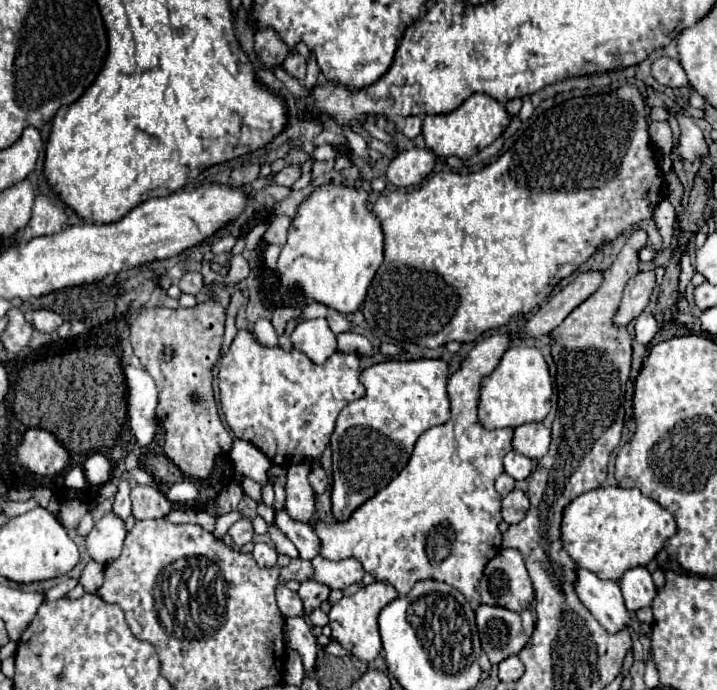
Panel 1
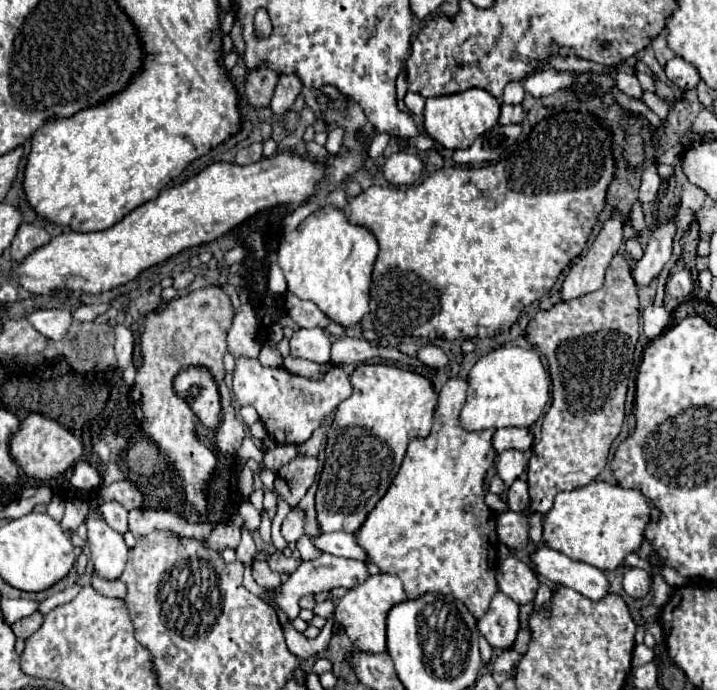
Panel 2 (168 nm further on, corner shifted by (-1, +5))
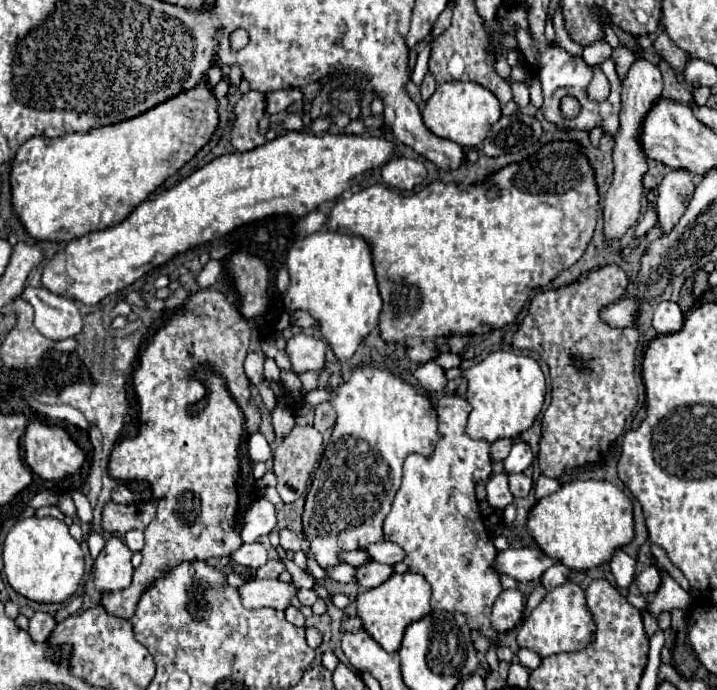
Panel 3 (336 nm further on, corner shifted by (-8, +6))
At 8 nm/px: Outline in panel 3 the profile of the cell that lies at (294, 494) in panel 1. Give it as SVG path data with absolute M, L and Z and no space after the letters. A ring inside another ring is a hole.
M284 528L280 530L280 546L288 552L298 552L302 550L302 544L304 544L304 538L300 534L294 534L292 530Z

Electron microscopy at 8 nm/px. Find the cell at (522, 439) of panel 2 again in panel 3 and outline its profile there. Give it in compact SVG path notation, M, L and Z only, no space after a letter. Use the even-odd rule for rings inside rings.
M500 438L500 440L492 442L492 446L490 446L492 458L494 458L494 460L504 460L504 458L508 456L508 452L510 452L512 444L514 444L514 440L512 440L512 438Z

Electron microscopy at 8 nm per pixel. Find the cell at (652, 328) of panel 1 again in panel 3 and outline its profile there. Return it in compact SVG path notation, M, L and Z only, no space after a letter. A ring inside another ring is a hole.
M660 302L654 310L654 330L658 334L672 334L682 328L682 310L676 302Z

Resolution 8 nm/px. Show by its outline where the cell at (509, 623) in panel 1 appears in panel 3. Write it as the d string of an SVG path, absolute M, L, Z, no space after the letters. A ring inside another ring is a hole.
M504 590L492 608L492 628L496 632L512 630L524 614L524 596L518 590Z

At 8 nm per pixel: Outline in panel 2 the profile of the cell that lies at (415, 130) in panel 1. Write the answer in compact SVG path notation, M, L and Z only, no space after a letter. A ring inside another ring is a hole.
M407 93L405 95L405 105L407 105L407 109L411 111L411 113L415 113L415 115L421 115L423 113L423 107L425 107L425 97L421 97L419 93Z

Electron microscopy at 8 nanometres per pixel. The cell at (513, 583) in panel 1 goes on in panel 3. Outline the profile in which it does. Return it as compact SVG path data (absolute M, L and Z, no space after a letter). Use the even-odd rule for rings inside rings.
M556 564L556 566L548 568L548 570L542 574L540 584L542 584L546 590L552 590L552 588L564 584L564 582L568 580L568 574L570 574L570 570L568 570L564 564Z

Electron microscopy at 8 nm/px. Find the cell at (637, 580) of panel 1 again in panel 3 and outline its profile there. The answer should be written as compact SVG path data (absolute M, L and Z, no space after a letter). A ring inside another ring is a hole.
M648 566L648 568L644 568L644 570L638 574L636 584L638 584L640 594L644 594L644 596L652 596L652 594L660 588L660 570L658 570L656 566Z

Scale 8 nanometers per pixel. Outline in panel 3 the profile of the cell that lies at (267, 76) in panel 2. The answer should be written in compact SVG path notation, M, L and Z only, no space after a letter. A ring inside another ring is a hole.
M250 90L242 96L242 100L236 104L234 112L238 114L234 128L232 128L232 146L238 152L248 152L258 146L262 146L266 140L258 132L258 120L266 112L266 92Z

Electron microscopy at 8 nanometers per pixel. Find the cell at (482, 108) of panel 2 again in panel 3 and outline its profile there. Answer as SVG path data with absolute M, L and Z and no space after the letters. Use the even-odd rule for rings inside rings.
M474 82L440 84L426 102L426 108L422 110L424 124L430 132L440 138L448 138L464 148L478 148L500 116L500 102L496 100L496 96L488 88Z

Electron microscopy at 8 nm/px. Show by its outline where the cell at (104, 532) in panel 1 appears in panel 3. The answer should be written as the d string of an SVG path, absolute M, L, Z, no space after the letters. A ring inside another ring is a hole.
M116 534L108 536L106 546L94 562L94 586L102 594L126 588L134 570L130 558L132 550L126 546L126 542Z

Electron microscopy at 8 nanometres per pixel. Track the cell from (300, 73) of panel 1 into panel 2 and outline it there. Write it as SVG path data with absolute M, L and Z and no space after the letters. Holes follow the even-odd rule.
M281 75L279 81L277 81L277 87L275 87L275 95L271 99L271 111L281 115L285 111L291 109L291 105L295 103L297 95L301 93L303 85L299 81L297 75Z

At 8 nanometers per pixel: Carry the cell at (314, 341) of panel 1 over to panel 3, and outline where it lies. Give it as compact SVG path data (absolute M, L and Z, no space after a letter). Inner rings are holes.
M304 332L294 334L286 344L286 352L290 356L292 368L298 374L306 370L320 370L326 362L326 350L328 344L324 342L324 338Z

